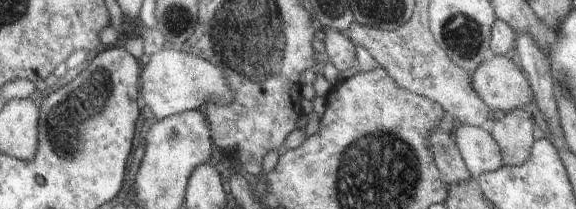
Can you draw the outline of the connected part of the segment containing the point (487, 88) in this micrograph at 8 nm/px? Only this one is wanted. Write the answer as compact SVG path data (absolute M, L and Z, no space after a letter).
M491 55L483 60L470 75L470 82L476 94L499 115L523 108L533 99L524 71L505 56Z

